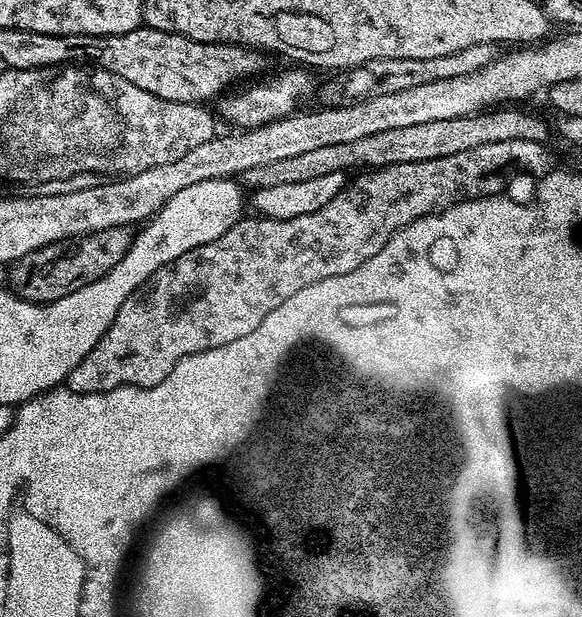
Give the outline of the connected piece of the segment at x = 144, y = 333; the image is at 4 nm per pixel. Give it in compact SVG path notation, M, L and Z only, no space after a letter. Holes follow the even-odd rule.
M512 140L502 141L496 144L482 144L474 149L466 149L462 153L453 153L446 157L434 157L430 161L410 161L402 165L377 167L371 173L357 174L360 176L353 183L351 180L351 182L344 186L338 193L338 197L334 197L334 201L329 201L327 205L322 205L322 209L317 209L317 211L310 213L306 217L290 217L289 219L265 219L263 217L251 217L252 219L248 219L249 217L241 218L239 223L235 223L226 233L222 233L222 237L218 237L206 245L198 245L194 249L182 253L182 257L178 257L173 263L167 263L162 270L155 271L127 300L128 313L126 315L128 317L126 319L119 317L120 321L118 323L112 323L110 329L106 329L106 333L100 338L98 345L94 345L94 349L90 349L90 353L86 353L83 361L68 374L66 385L71 391L77 391L78 393L113 391L119 387L157 387L159 383L166 381L166 377L172 372L173 365L180 359L186 358L187 355L209 351L215 347L226 345L230 341L238 341L242 337L246 337L246 333L258 329L262 325L262 321L266 321L266 317L270 317L270 313L274 313L274 309L278 309L278 305L290 301L290 297L294 297L294 293L302 293L302 289L306 289L306 285L314 285L318 281L326 281L326 277L338 277L342 273L350 273L354 269L361 267L366 261L370 261L370 257L374 257L374 253L382 250L406 225L410 225L427 215L439 215L440 212L445 211L448 207L454 206L455 203L465 203L467 199L485 199L487 195L499 195L505 190L504 186L507 185L508 178L516 170L533 171L533 176L539 177L541 175L549 175L553 169L552 151L544 143ZM134 317L136 317L136 323L140 323L144 319L146 325L140 327L140 329L136 329L138 325L134 325ZM126 321L130 321L130 329L128 331L124 331L124 323Z

